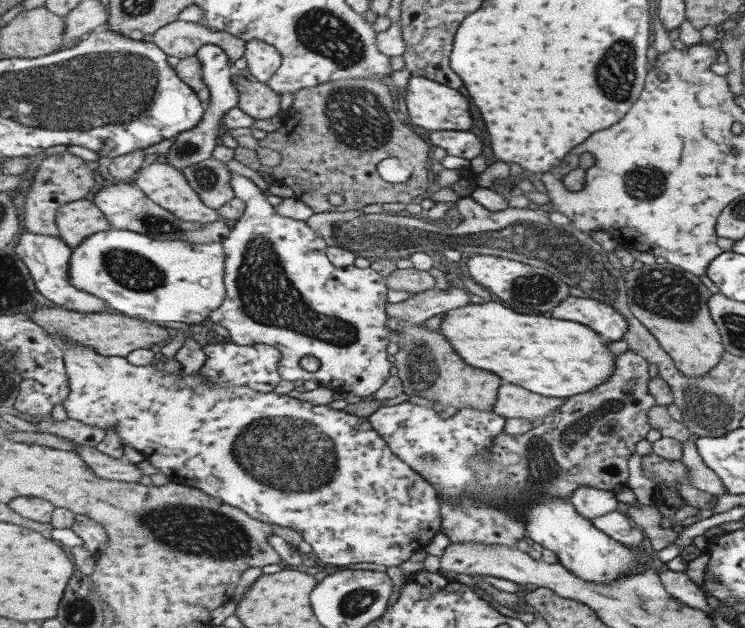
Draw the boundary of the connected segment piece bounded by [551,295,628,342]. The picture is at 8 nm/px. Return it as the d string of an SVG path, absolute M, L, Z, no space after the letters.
M569 295L559 306L556 306L551 312L553 312L553 318L563 320L575 320L575 322L583 322L585 326L595 326L595 330L599 332L602 338L607 338L609 342L620 341L628 332L627 321L623 314L618 310L613 309L609 303L603 303L603 301L597 301L591 297L577 297Z

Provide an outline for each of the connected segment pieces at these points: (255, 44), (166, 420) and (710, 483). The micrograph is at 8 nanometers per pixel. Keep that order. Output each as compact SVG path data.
M263 40L247 42L247 53L244 58L248 60L248 70L260 82L267 84L276 76L283 65L281 52Z
M59 340L59 343L64 349L66 370L71 382L71 393L67 397L67 402L63 404L69 419L81 420L89 426L99 426L105 431L109 428L115 428L115 432L119 434L124 446L133 446L133 448L141 450L150 463L169 477L171 482L203 490L207 494L219 497L227 504L247 511L247 514L253 518L297 531L311 545L312 551L323 563L337 567L347 567L349 564L359 563L399 567L416 552L424 551L431 540L437 534L442 533L442 506L436 488L391 450L386 439L374 429L369 417L355 416L355 414L345 412L343 409L335 410L329 405L311 404L311 402L298 400L286 394L258 391L245 385L237 385L235 388L215 385L211 379L207 379L203 375L195 375L195 373L183 376L181 371L178 374L171 374L163 369L157 370L155 365L135 366L129 362L127 357L97 354L89 346L69 343L67 340Z
M689 432L689 438L682 443L680 460L681 464L685 466L689 485L713 496L723 494L725 490L723 490L721 480L717 478L717 475L710 468L707 468L707 466L703 464L701 457L698 455L694 443L698 437L699 436L694 436L694 434Z

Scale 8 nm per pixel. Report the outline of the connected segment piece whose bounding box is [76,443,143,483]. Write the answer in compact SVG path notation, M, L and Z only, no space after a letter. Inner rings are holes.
M77 443L76 452L79 452L83 460L95 471L95 474L99 475L99 478L136 483L143 478L141 470L137 468L135 463L111 458L97 447Z

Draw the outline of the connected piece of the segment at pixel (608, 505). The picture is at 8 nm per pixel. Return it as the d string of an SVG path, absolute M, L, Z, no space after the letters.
M579 486L570 501L577 507L580 515L586 519L593 519L607 512L619 510L616 509L618 500L615 499L614 493L614 491Z

